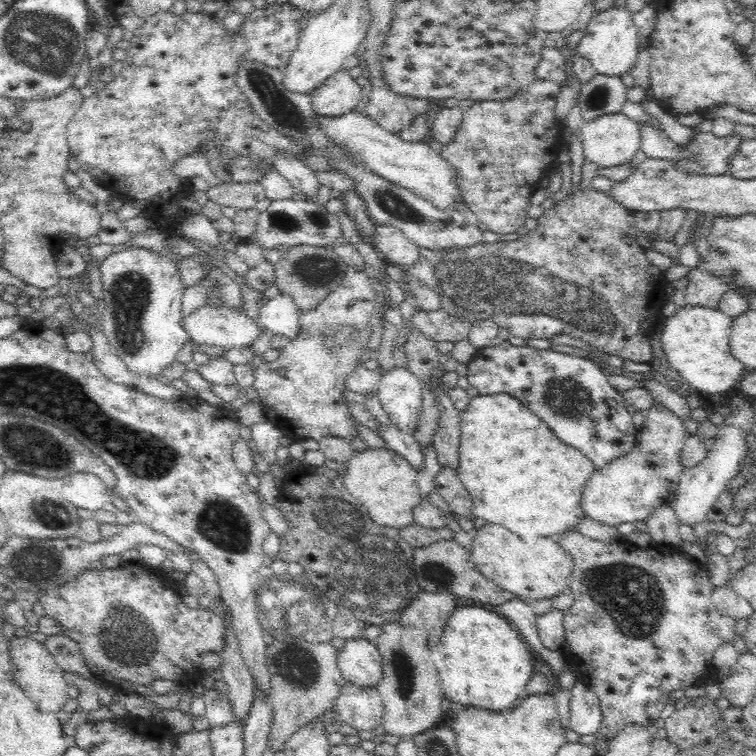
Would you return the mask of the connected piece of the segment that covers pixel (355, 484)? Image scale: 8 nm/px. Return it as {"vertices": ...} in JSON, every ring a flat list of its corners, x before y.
{"vertices":[[368,447,362,451,354,450,347,461,343,485,361,502,374,523,400,531,414,523,413,511,421,501,416,478,417,470,396,452]]}

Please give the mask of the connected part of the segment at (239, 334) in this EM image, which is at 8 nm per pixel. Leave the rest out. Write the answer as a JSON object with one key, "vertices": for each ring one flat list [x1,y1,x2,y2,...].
{"vertices":[[205,304,186,316,182,315,180,322,191,342,206,346,244,348,252,345,260,336,258,326,237,308]]}

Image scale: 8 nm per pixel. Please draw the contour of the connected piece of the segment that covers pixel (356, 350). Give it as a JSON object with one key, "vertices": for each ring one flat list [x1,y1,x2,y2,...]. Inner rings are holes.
{"vertices":[[346,266,345,279,336,287,318,306,312,310,304,311,299,316,301,333,289,341,282,349,282,354,276,356,264,365,258,365,254,370,253,387,260,394,260,408,264,421,278,428,283,435,290,436,292,440,312,438,317,442,324,436,338,436,351,439,357,436,354,428,354,418,348,412,346,398,342,396,345,381,356,367,358,356,365,350,366,344,372,336,370,318,374,312,375,289,370,283,366,271]]}

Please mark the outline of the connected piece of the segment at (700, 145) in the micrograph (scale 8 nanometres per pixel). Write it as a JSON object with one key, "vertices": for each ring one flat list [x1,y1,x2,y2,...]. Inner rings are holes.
{"vertices":[[697,127,690,128,692,136,686,144,678,147,692,153,692,160,687,158,672,158,678,169,687,176,717,176,729,174,730,158,740,146,741,140,736,135,717,137,712,132,697,130]]}

